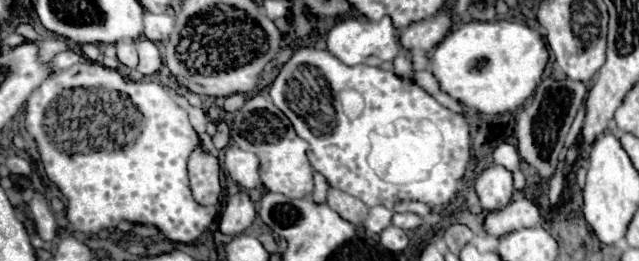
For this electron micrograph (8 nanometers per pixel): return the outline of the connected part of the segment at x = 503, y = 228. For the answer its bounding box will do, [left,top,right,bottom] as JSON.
[484,195,540,237]

